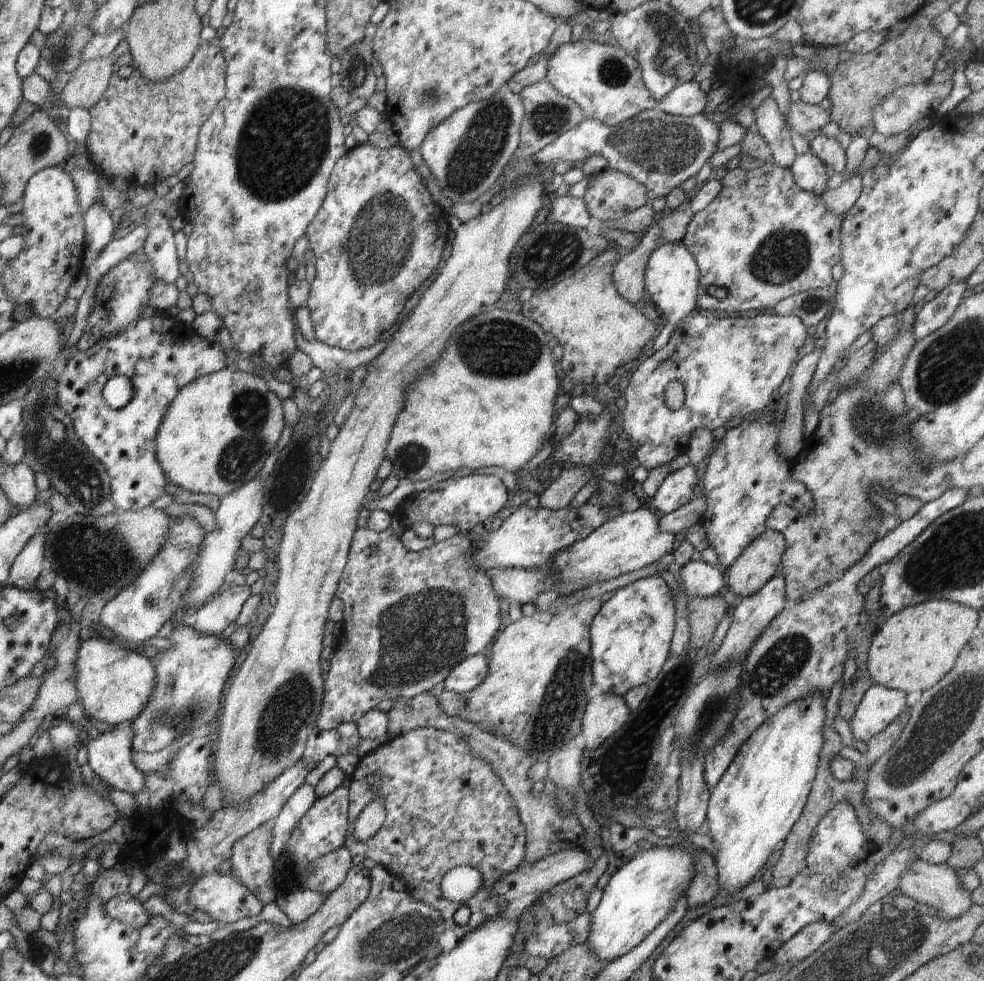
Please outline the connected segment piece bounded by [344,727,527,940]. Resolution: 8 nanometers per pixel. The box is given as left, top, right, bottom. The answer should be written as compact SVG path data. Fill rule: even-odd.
M417 728L411 730L410 732L401 734L397 737L392 737L391 740L386 744L386 746L382 746L382 748L377 749L374 754L370 754L365 758L362 757L359 759L355 771L351 774L351 785L348 787L349 789L349 825L348 832L346 833L346 840L344 843L344 847L347 848L348 852L351 854L351 860L354 864L361 864L364 860L374 860L376 865L384 866L388 872L391 872L396 878L401 878L406 882L406 892L412 895L412 898L415 898L414 901L420 901L432 906L435 908L444 919L445 927L448 930L452 930L454 934L459 938L459 940L471 930L474 930L477 926L483 925L485 920L494 918L496 915L500 913L504 913L506 905L500 903L493 895L489 894L489 888L505 873L511 870L514 870L516 867L519 867L522 862L524 862L525 855L525 844L526 842L526 833L524 823L520 820L519 810L516 804L513 803L513 798L508 794L504 783L501 781L501 778L497 776L497 774L492 770L492 767L485 763L484 760L476 758L468 748L468 745L465 743L464 739L460 737L455 737L453 734L436 730L433 728ZM373 774L377 774L381 776L382 783L381 786L374 791L374 794L371 794L368 790L368 782L366 782L366 778L372 776ZM379 797L379 800L384 805L386 811L386 818L384 819L384 824L382 828L374 834L370 840L366 842L358 842L353 835L354 832L354 823L364 807L372 798ZM461 866L471 866L475 868L480 873L482 877L482 884L479 886L479 889L476 891L476 894L467 900L466 902L452 902L445 898L443 892L441 891L441 882L444 878L444 875L453 868L461 867ZM461 906L468 906L471 910L471 917L468 923L465 925L459 925L454 921L454 913Z

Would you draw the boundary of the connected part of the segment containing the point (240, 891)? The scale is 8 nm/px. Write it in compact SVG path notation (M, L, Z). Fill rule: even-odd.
M230 871L228 874L212 872L199 878L189 892L195 910L204 911L212 921L235 923L257 915L263 904Z

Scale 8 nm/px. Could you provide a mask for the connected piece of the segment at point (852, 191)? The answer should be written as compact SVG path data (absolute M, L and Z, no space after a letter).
M856 172L855 176L848 177L839 187L835 189L826 188L820 195L824 199L828 210L831 210L832 214L842 220L843 216L858 200L862 187L862 176Z

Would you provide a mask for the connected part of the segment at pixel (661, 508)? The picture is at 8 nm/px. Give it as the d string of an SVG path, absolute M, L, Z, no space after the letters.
M689 464L670 473L652 497L657 513L667 515L689 502L698 482L695 466Z

